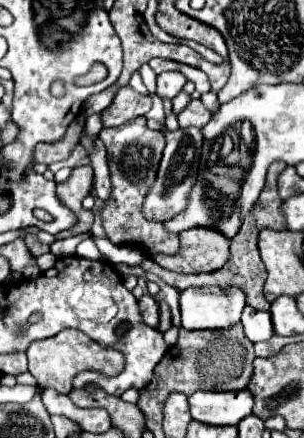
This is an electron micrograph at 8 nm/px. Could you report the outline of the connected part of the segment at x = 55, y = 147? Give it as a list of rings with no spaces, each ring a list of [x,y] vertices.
[[[79,114],[71,122],[71,126],[67,128],[67,132],[65,132],[65,136],[61,140],[51,142],[51,144],[37,144],[35,146],[35,152],[33,152],[33,160],[35,162],[43,162],[43,164],[51,164],[51,162],[57,162],[57,160],[65,160],[73,152],[73,148],[77,146],[79,132],[81,132],[83,124],[85,124],[85,116]]]

